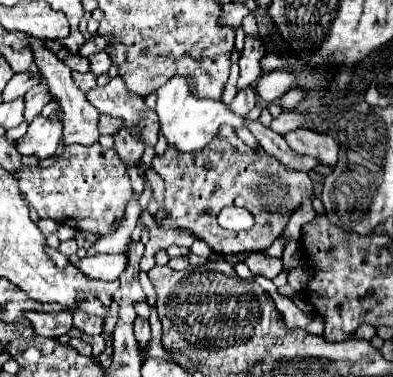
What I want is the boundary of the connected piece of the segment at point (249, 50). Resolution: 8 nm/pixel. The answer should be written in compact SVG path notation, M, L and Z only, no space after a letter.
M246 37L244 49L242 49L242 57L238 61L240 65L240 79L238 79L238 89L248 87L248 85L256 85L258 77L262 75L260 69L260 59L266 55L266 49L262 45L262 41L258 37Z

